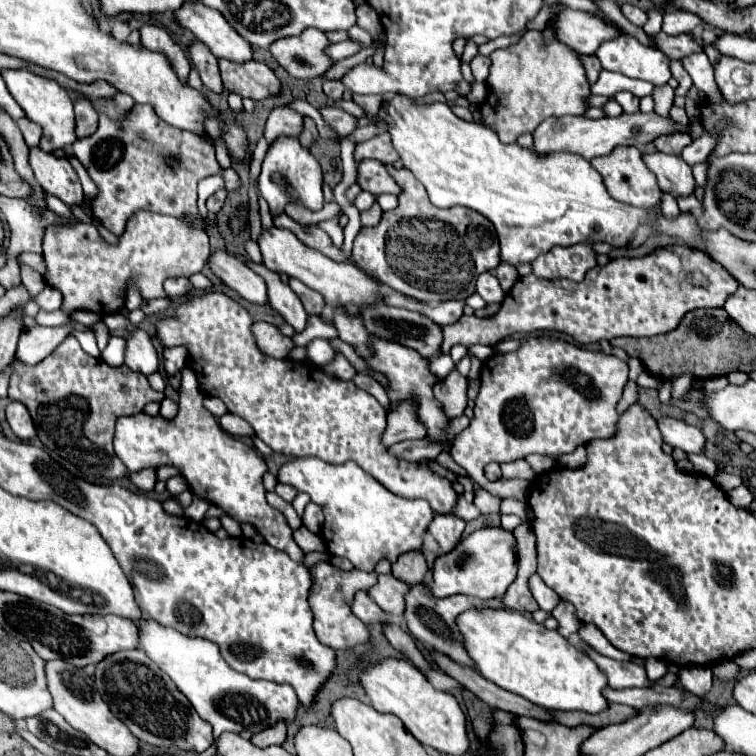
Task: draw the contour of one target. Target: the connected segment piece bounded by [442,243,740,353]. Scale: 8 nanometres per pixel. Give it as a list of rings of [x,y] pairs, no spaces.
[[[674,245],[672,249],[674,253],[680,255],[682,259],[682,273],[680,277],[672,277],[666,269],[658,267],[654,261],[654,253],[644,255],[644,257],[620,257],[620,259],[612,259],[608,265],[604,267],[594,267],[586,273],[584,281],[576,283],[576,281],[568,281],[568,279],[556,279],[554,283],[546,283],[534,275],[528,277],[520,277],[516,281],[516,285],[510,289],[510,293],[506,295],[500,311],[494,317],[488,319],[478,319],[478,317],[466,317],[462,315],[458,323],[454,325],[446,325],[442,327],[444,331],[444,343],[442,343],[442,353],[450,353],[450,349],[454,345],[464,345],[464,347],[472,347],[476,343],[482,345],[496,345],[498,341],[512,337],[514,333],[518,335],[528,335],[534,329],[536,331],[562,331],[568,333],[572,339],[576,339],[578,343],[598,343],[598,341],[610,341],[614,337],[654,337],[654,335],[664,335],[672,329],[676,329],[682,321],[682,317],[694,309],[700,307],[722,307],[728,299],[730,293],[734,293],[738,289],[738,281],[722,269],[720,263],[716,263],[714,259],[710,259],[708,253],[700,251],[700,249],[692,249],[688,245]]]

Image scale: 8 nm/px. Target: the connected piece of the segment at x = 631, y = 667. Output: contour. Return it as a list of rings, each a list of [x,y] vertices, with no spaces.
[[[582,643],[582,649],[596,661],[596,665],[608,675],[608,685],[612,689],[628,689],[628,687],[652,687],[652,685],[664,685],[664,687],[672,687],[674,681],[678,679],[674,673],[664,675],[658,681],[650,681],[644,667],[636,665],[636,663],[622,663],[610,657],[604,657],[600,653],[596,653],[594,649],[590,649],[586,643]]]

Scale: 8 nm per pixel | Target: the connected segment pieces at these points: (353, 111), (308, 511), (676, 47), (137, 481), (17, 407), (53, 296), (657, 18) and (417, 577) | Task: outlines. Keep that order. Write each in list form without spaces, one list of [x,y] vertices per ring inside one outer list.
[[[341,100],[341,101],[338,101],[335,104],[335,106],[345,110],[346,112],[350,113],[351,115],[353,115],[357,118],[365,116],[364,109],[362,109],[362,107],[360,107],[359,105],[357,105],[353,101]]]
[[[308,503],[306,509],[304,509],[304,515],[302,515],[302,523],[308,531],[312,533],[320,533],[322,531],[322,523],[324,523],[324,515],[322,515],[322,509],[316,505],[316,503]]]
[[[658,33],[658,35],[654,35],[654,39],[656,39],[658,49],[662,53],[670,55],[670,59],[684,59],[686,55],[702,51],[702,47],[694,41],[692,33],[682,33],[676,37],[670,37],[666,33]]]
[[[138,471],[130,473],[130,481],[140,489],[140,491],[152,491],[156,483],[156,471]]]
[[[12,401],[12,403],[6,407],[6,419],[8,419],[12,431],[14,431],[20,439],[28,441],[28,439],[36,437],[34,421],[32,421],[32,417],[30,417],[28,407],[24,407],[24,403]]]
[[[46,285],[44,289],[42,289],[42,293],[36,297],[36,301],[38,301],[38,305],[42,307],[42,309],[46,309],[46,311],[56,311],[56,309],[60,309],[62,307],[62,293],[58,291],[58,289],[54,289],[54,287],[50,287],[50,285]]]
[[[648,11],[648,15],[650,15],[650,19],[648,19],[644,31],[646,33],[658,33],[662,29],[662,15],[658,11]]]
[[[410,551],[406,555],[400,555],[398,561],[392,565],[392,575],[408,585],[422,583],[426,573],[428,573],[428,565],[420,551]]]

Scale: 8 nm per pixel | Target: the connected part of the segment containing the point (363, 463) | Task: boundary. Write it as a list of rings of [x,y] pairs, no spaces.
[[[206,293],[204,297],[194,297],[192,301],[178,305],[176,315],[172,319],[158,321],[158,337],[164,347],[184,345],[188,347],[190,367],[198,375],[200,387],[206,395],[220,397],[228,411],[246,419],[256,435],[272,447],[276,453],[284,453],[290,457],[318,457],[330,465],[342,465],[346,461],[358,463],[364,471],[368,471],[376,481],[386,485],[392,493],[410,499],[424,499],[430,507],[440,513],[448,515],[454,513],[458,505],[458,493],[452,489],[452,483],[446,477],[438,477],[426,465],[408,463],[388,455],[386,447],[380,443],[380,435],[386,427],[386,413],[384,407],[366,391],[358,389],[352,381],[340,381],[324,375],[318,367],[306,367],[314,363],[294,363],[288,359],[270,359],[264,357],[252,337],[250,331],[252,319],[244,307],[240,307],[234,299],[222,293]]]

